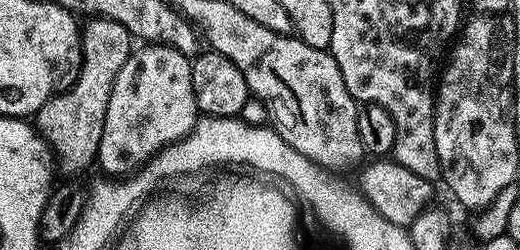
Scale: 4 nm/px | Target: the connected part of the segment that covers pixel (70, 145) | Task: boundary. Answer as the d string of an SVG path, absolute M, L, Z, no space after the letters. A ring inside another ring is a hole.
M93 17L93 20L86 27L84 24L79 32L81 76L77 80L74 78L64 89L58 90L35 115L41 133L49 140L60 160L62 157L69 167L85 167L96 160L99 141L105 136L107 105L113 96L113 86L131 54L129 30L119 25L119 21Z

